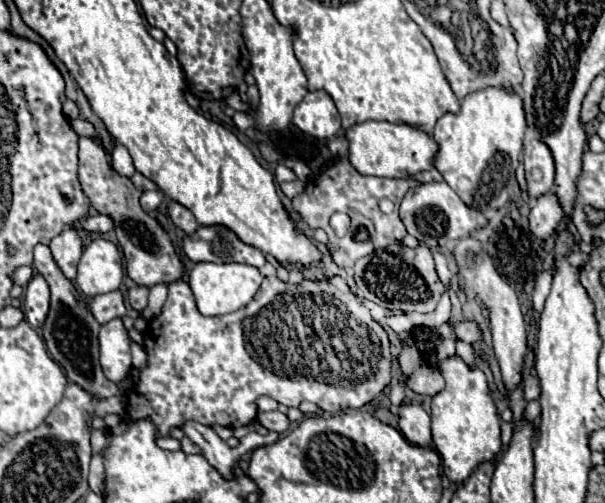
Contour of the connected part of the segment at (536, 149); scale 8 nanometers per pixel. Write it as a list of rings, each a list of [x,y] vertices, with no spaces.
[[[527,140],[523,146],[523,164],[527,176],[527,190],[531,198],[537,198],[553,188],[555,160],[551,150],[541,140]]]

